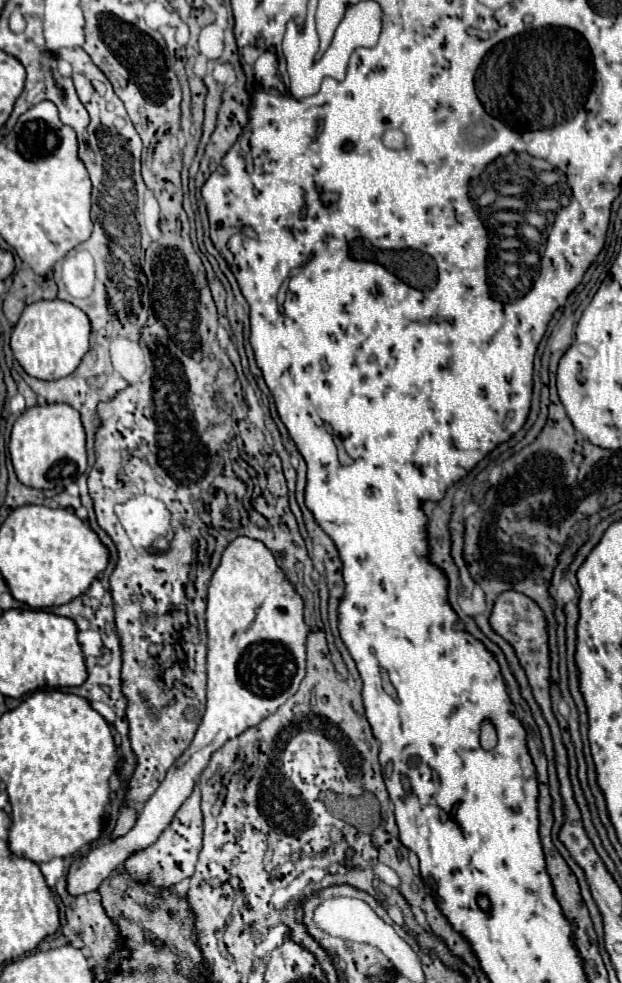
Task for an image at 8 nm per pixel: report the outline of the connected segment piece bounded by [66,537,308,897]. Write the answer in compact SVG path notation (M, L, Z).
M236 537L222 553L222 561L208 585L208 687L206 713L186 753L170 767L158 791L146 801L136 827L118 841L90 849L76 859L66 877L66 889L78 897L96 891L112 871L126 861L132 851L152 845L168 827L174 813L192 793L198 775L208 765L210 755L228 739L258 725L280 705L284 705L306 677L306 637L304 601L294 583L284 575L274 553L258 539Z

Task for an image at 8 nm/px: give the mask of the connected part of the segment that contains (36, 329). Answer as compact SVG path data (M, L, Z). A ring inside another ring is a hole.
M60 299L36 301L26 305L18 323L14 325L10 335L10 349L14 359L30 377L52 381L70 375L80 365L80 359L88 351L88 337L90 323L84 311Z

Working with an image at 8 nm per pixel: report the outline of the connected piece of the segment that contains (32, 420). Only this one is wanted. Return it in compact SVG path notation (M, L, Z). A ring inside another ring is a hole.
M34 405L26 409L14 423L10 443L10 459L20 483L36 489L62 489L66 481L74 481L86 471L86 435L80 413L70 405Z

